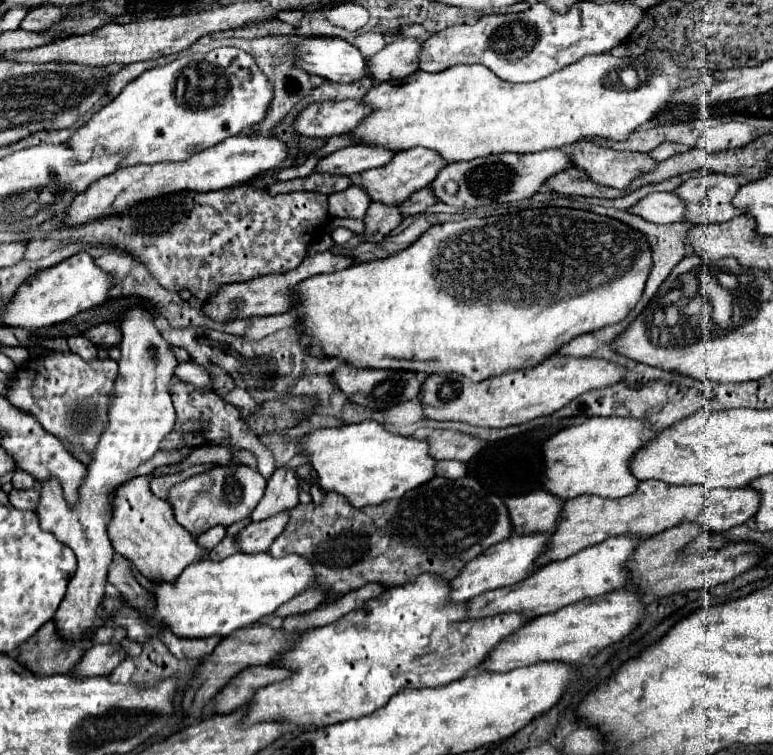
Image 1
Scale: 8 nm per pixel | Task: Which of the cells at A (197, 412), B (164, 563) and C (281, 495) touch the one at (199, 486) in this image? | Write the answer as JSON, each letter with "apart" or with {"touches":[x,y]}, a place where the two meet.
{"A":{"touches":[261,474]},"B":{"touches":[177,520]},"C":{"touches":[260,498]}}

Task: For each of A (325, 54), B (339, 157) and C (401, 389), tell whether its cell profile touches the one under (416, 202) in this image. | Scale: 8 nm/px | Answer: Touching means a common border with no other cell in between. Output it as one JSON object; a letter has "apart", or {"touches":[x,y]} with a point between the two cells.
{"A":"apart","B":"apart","C":"apart"}

